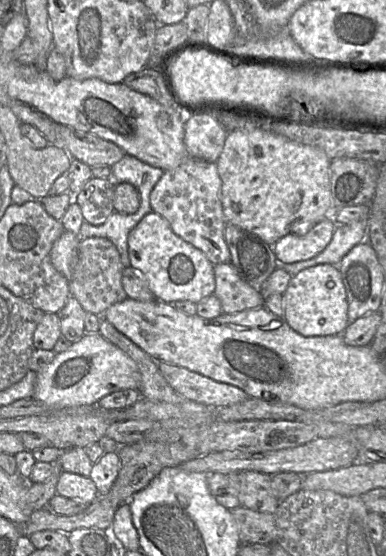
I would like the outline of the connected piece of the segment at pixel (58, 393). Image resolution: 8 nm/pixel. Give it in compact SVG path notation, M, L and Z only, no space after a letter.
M99 332L85 333L53 361L37 372L33 397L52 409L97 405L98 401L118 390L137 389L140 373L136 363Z

